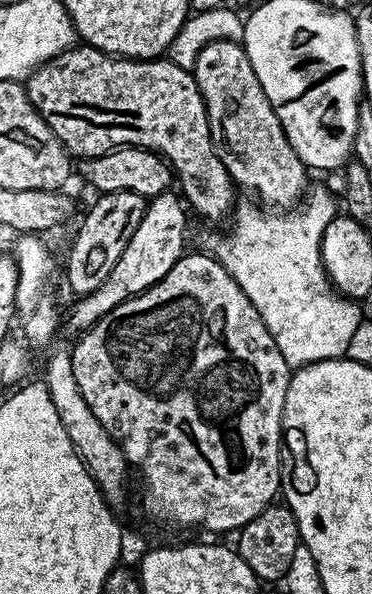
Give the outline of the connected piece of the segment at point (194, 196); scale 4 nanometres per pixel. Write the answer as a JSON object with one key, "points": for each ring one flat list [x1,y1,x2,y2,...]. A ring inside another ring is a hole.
{"points":[[73,46,35,68,26,81,26,87,38,114,42,114,50,130,54,130,64,149,73,157,101,156,116,148,149,148,160,153,172,165,178,188,180,184,179,191,193,213,196,211,204,220,216,220,219,216,227,217,233,211,234,185,220,160,216,143,212,141,204,99,195,75,189,69,167,58,130,60,110,56,91,46]]}

